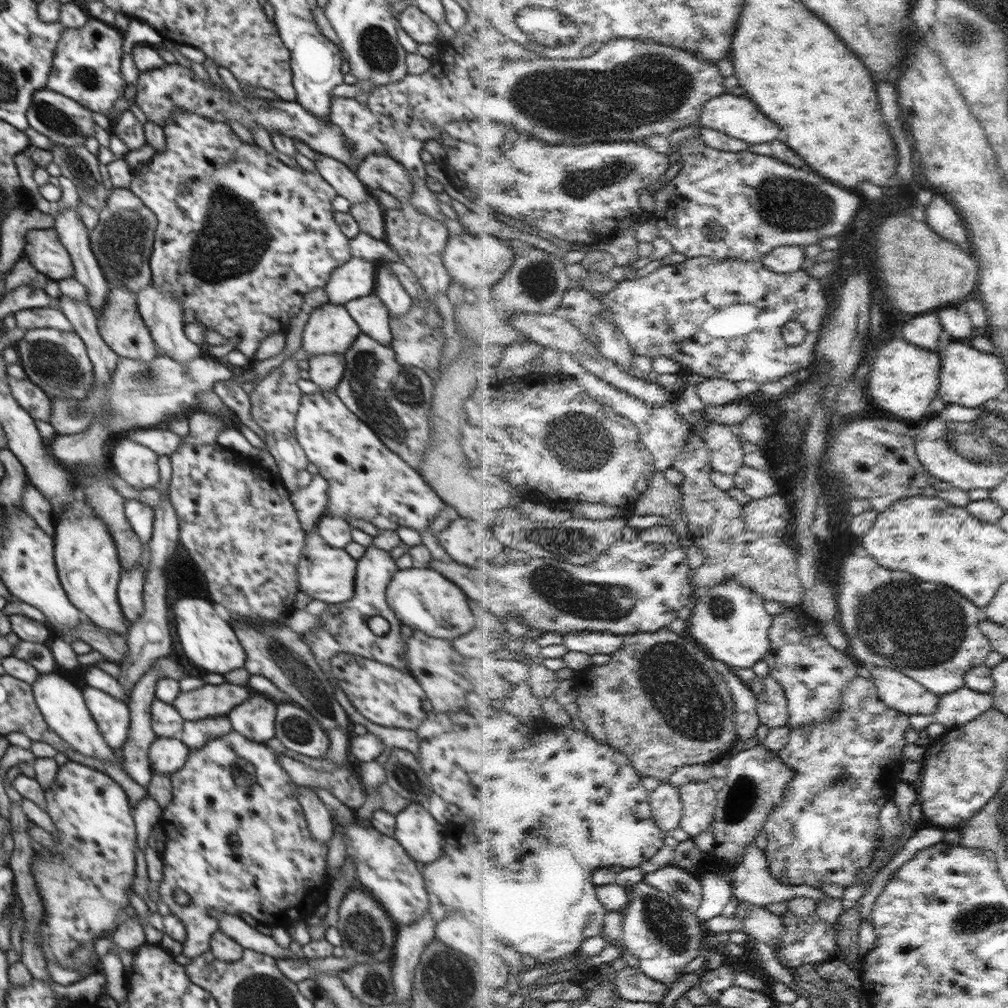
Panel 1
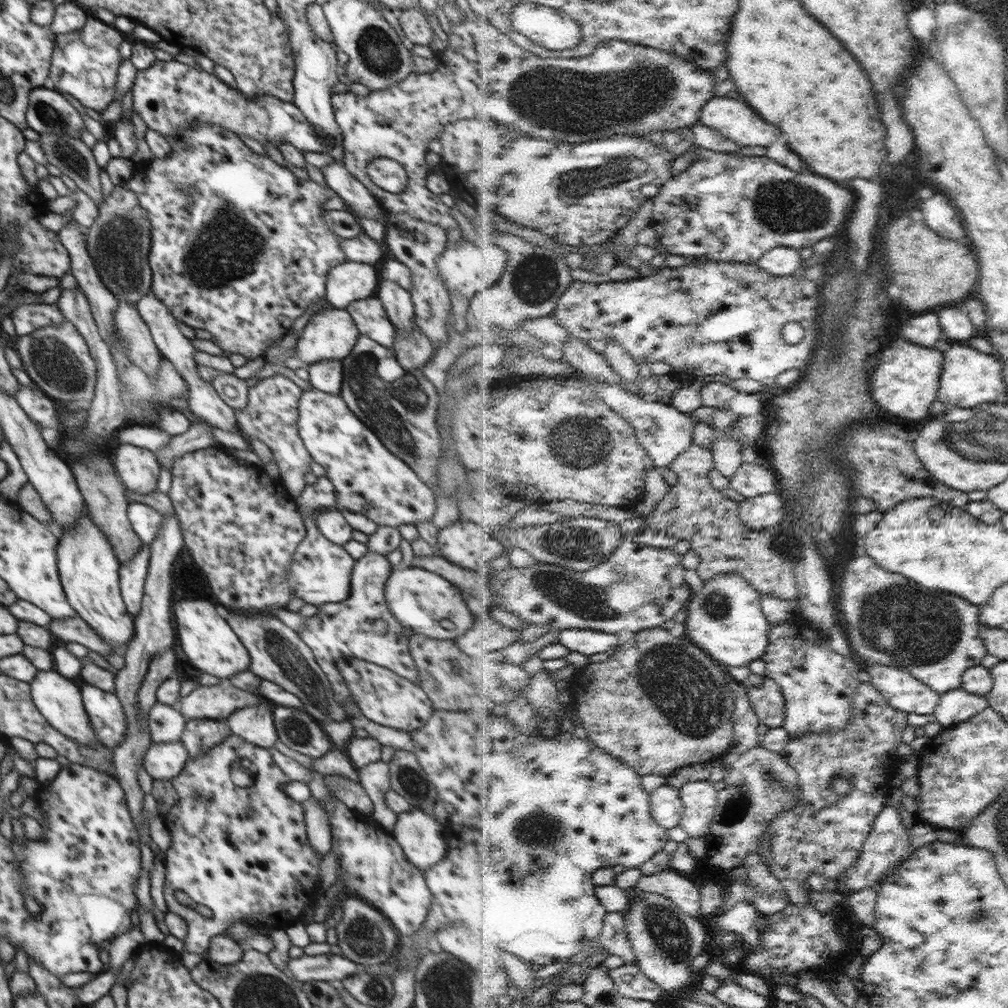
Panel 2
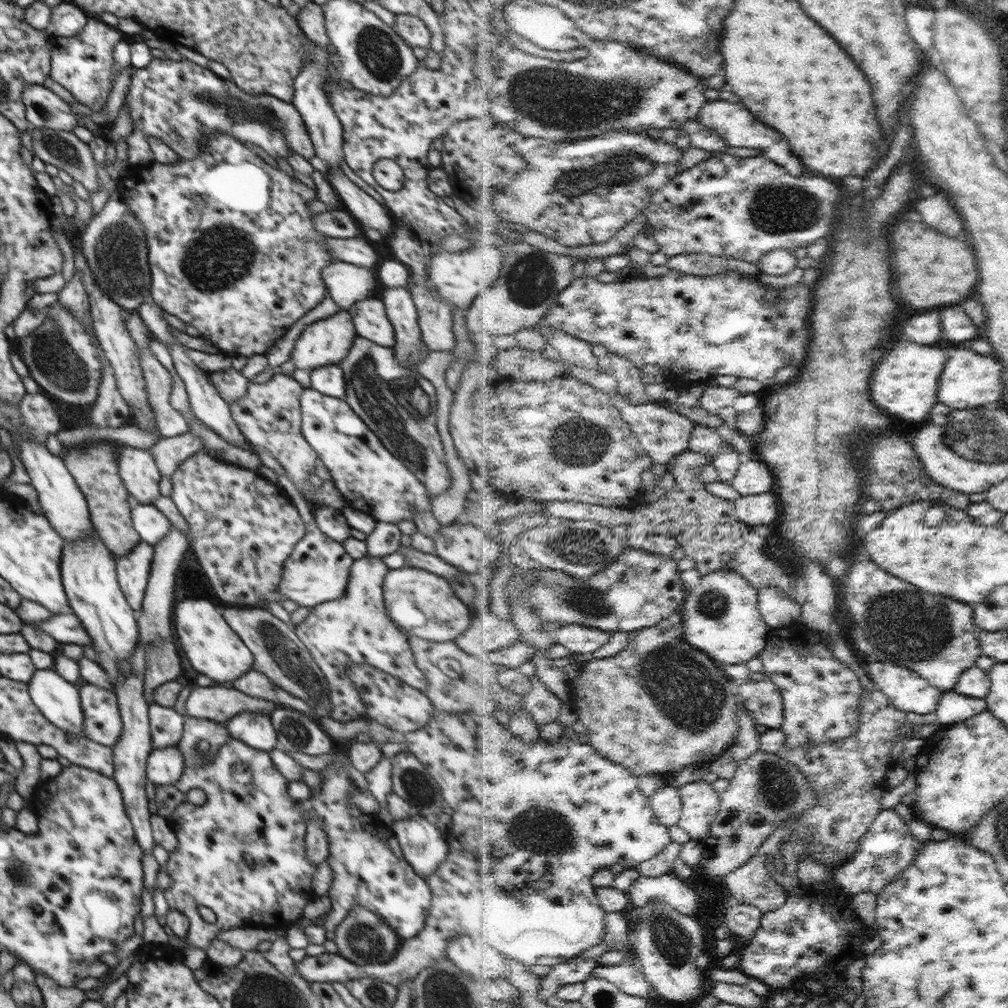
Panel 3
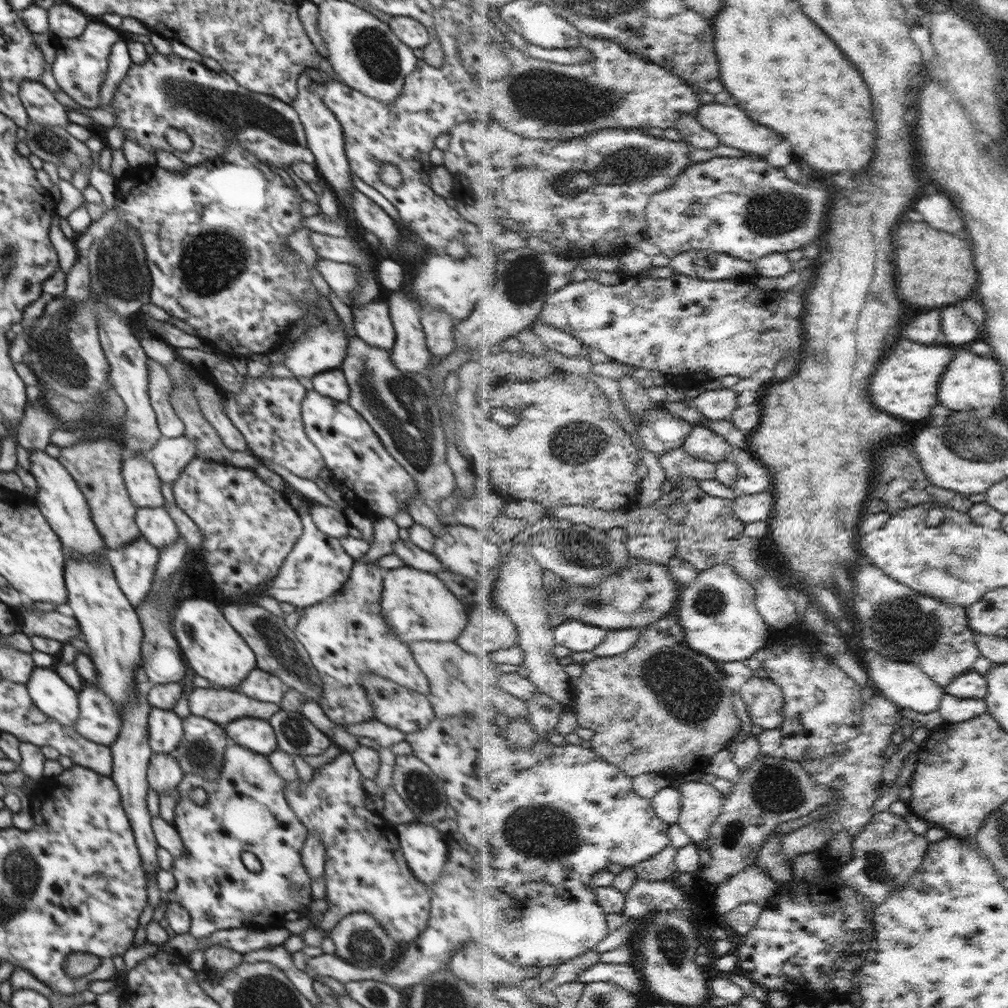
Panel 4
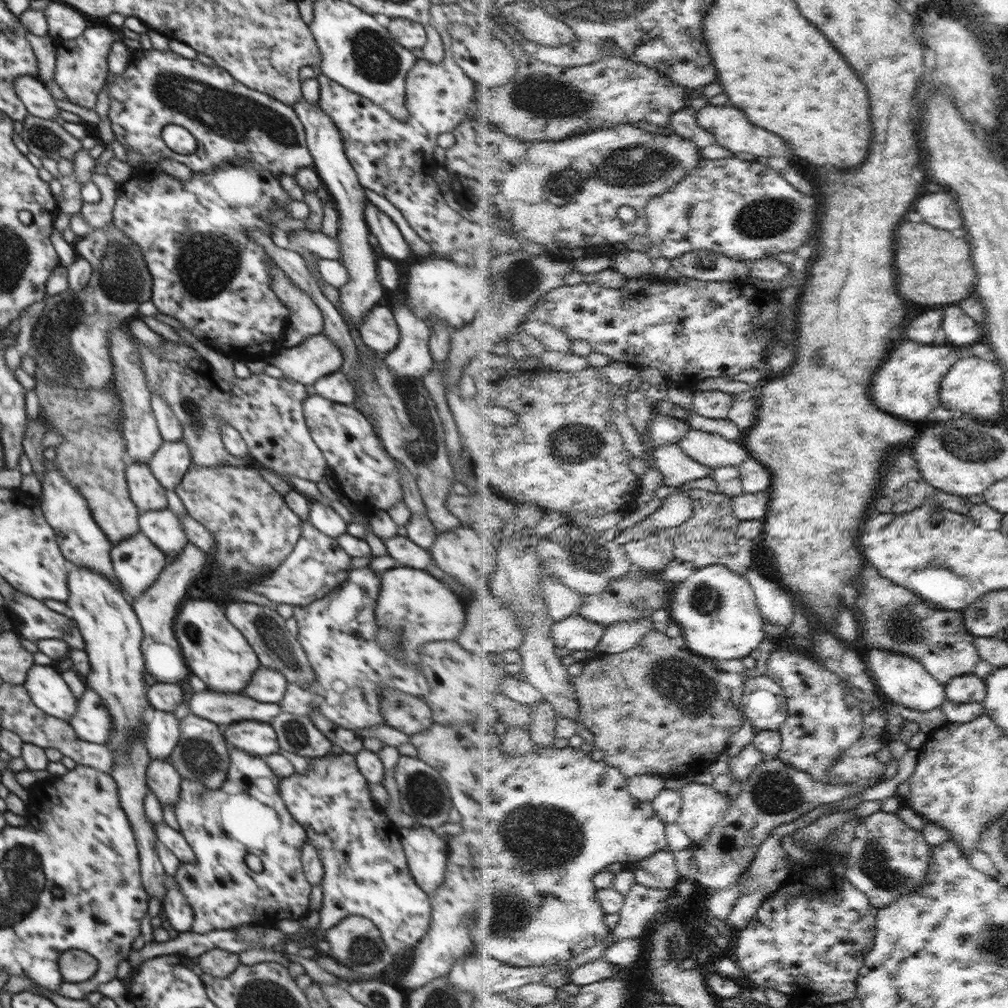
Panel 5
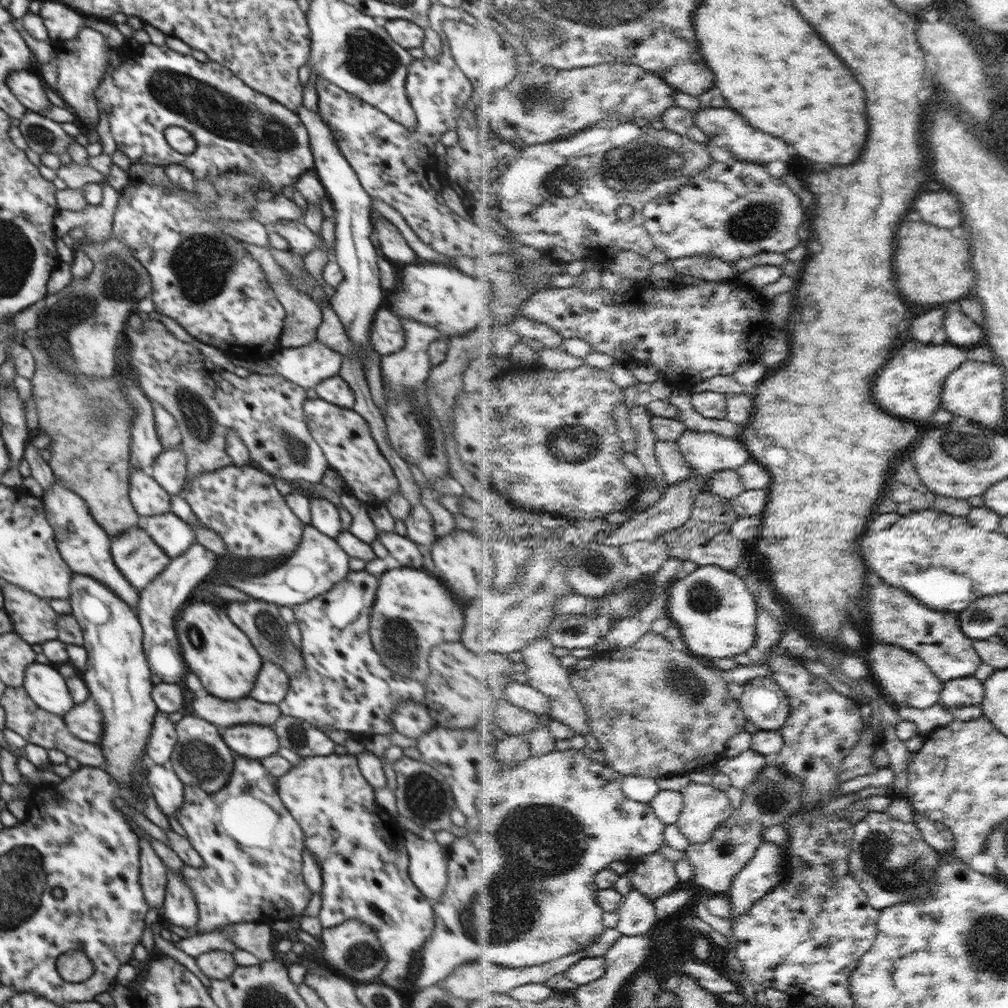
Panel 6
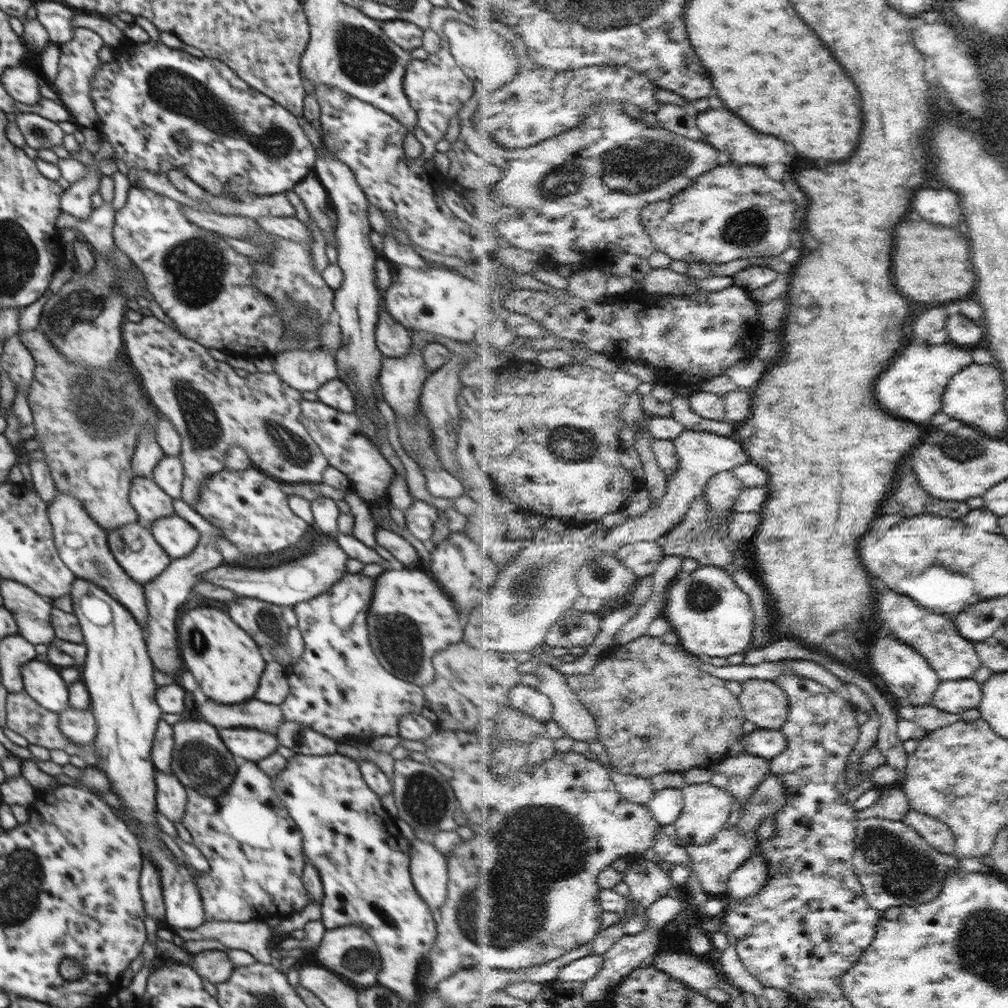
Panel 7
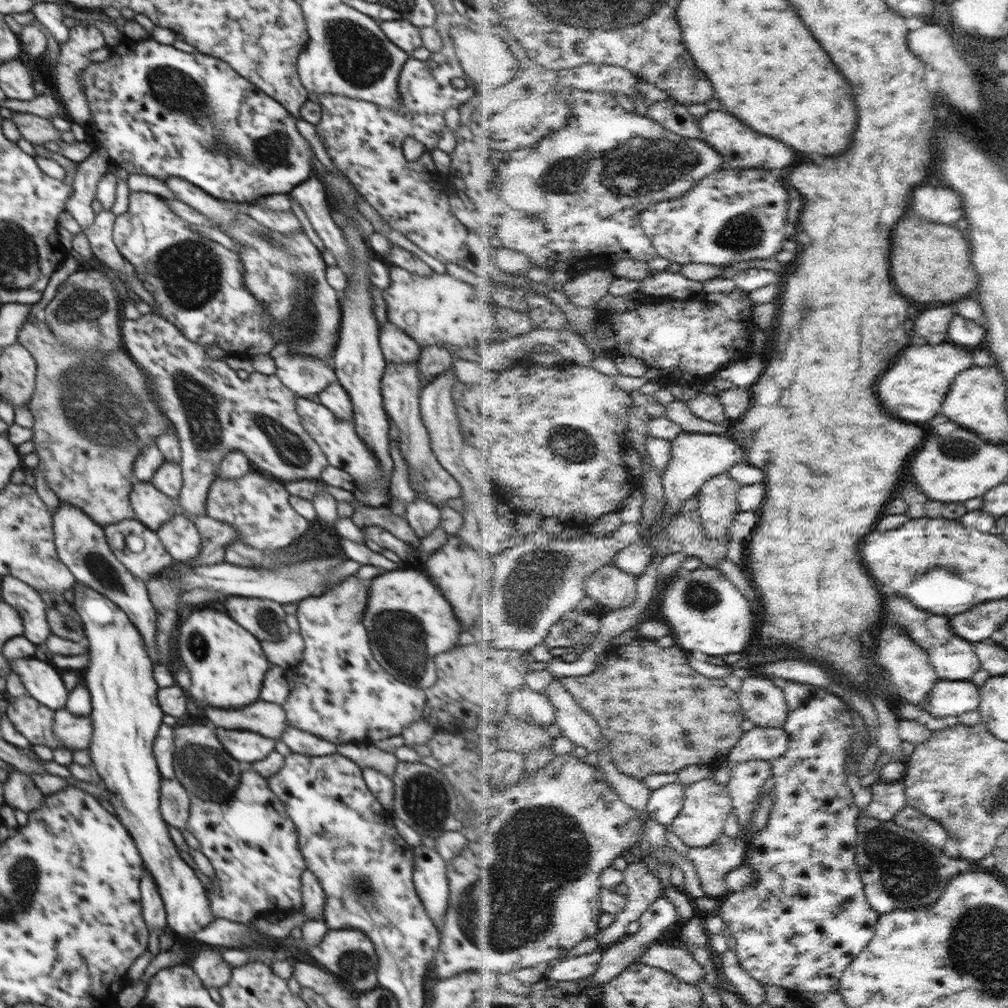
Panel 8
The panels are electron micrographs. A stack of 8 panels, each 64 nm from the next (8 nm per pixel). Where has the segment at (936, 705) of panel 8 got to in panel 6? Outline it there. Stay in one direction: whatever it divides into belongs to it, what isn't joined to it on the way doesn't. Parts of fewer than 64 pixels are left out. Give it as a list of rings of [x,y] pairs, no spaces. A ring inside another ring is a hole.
[[[974,675],[966,678],[953,678],[944,683],[941,701],[944,707],[951,709],[960,705],[980,705],[984,698],[984,685]]]

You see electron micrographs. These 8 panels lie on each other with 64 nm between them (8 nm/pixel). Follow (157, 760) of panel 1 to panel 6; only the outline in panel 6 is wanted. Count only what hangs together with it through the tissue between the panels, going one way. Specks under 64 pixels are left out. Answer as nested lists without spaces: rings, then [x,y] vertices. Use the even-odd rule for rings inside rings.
[[[154,763],[148,769],[146,782],[151,788],[158,807],[168,815],[177,815],[184,801],[184,783],[169,764]]]

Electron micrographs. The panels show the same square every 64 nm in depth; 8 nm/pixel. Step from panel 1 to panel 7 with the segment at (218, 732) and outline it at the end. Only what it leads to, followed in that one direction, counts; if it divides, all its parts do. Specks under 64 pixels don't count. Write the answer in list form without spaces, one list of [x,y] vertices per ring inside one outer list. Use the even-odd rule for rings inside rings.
[[[183,719],[173,725],[174,750],[171,758],[171,772],[186,787],[198,794],[218,796],[224,794],[229,788],[236,771],[239,760],[224,746],[216,728],[208,722]]]

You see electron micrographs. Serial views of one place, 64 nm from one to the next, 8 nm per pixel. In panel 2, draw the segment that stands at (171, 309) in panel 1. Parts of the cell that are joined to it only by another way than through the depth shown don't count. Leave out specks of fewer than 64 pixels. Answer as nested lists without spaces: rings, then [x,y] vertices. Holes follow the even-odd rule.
[[[152,290],[150,293],[140,297],[135,307],[138,309],[142,320],[148,325],[154,345],[159,349],[159,353],[164,355],[176,367],[176,372],[180,373],[182,378],[186,380],[186,384],[188,384],[189,409],[196,417],[200,417],[200,419],[210,423],[213,427],[239,432],[233,408],[220,398],[220,395],[210,382],[204,382],[198,376],[198,368],[196,368],[194,356],[199,351],[194,348],[194,344],[191,344],[190,339],[178,329],[179,320],[172,315],[173,311],[170,311],[170,308],[160,301]]]

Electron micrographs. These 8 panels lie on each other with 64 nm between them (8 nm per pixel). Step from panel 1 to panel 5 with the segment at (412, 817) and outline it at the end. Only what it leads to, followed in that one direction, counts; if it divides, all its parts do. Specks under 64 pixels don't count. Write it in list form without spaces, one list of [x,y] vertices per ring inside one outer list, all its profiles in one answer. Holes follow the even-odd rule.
[[[419,825],[398,830],[414,881],[429,895],[434,893],[445,879],[449,847],[446,840],[438,830]]]

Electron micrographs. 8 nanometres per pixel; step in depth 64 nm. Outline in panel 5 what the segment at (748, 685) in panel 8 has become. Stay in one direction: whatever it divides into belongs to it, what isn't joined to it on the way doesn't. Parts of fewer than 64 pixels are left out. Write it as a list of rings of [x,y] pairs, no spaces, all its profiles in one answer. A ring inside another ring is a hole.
[[[756,674],[756,680],[758,680],[758,690],[743,697],[744,713],[752,724],[762,731],[780,731],[790,718],[786,690],[767,674]]]

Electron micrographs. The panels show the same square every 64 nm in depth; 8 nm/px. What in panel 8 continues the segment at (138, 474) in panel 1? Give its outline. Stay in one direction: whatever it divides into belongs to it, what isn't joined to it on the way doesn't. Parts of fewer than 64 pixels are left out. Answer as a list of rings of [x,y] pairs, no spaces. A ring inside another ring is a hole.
[[[135,480],[129,500],[135,512],[134,518],[153,531],[177,514],[176,500],[148,481]]]

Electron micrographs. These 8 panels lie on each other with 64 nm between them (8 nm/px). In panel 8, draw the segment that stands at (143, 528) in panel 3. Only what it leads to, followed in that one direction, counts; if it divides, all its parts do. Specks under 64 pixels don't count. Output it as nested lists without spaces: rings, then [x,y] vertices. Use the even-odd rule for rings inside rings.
[[[175,514],[155,530],[174,562],[189,562],[199,556],[201,536],[193,522],[184,514]]]

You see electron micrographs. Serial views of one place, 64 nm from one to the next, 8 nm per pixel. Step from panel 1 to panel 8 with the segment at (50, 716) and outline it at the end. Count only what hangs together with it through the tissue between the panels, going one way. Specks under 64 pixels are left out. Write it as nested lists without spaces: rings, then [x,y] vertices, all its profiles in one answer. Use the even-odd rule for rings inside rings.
[[[35,656],[16,658],[10,666],[18,673],[27,695],[50,710],[66,709],[69,691],[66,690],[57,667]]]

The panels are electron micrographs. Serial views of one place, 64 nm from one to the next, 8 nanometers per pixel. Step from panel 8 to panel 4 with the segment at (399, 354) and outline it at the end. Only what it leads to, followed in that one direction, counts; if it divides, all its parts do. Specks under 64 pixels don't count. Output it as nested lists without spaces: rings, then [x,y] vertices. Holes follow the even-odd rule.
[[[370,301],[351,308],[356,334],[369,346],[391,351],[396,334],[388,305],[382,301]]]

